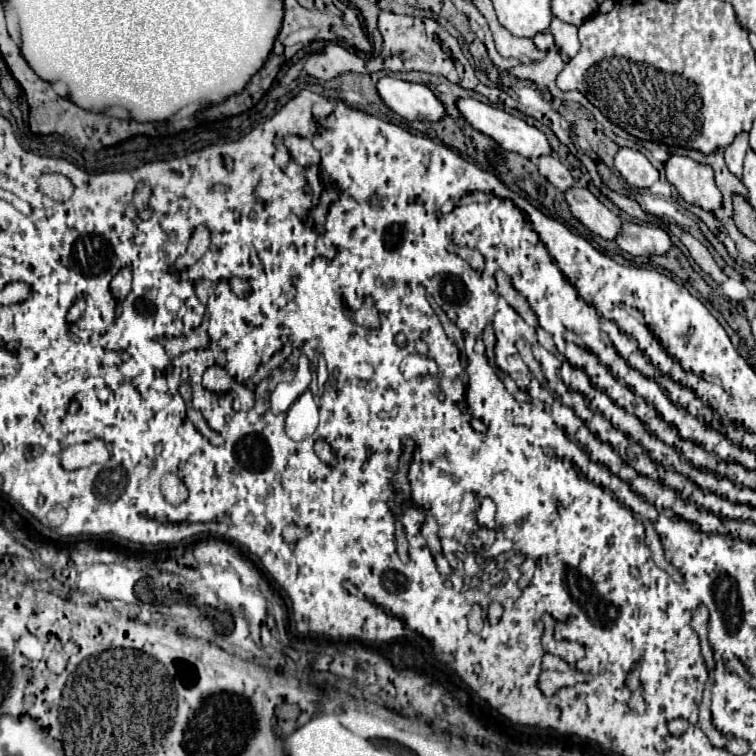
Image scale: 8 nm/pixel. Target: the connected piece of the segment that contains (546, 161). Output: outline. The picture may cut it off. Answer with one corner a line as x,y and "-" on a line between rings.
541,157
539,159
539,171
543,177
547,177
559,191
567,191
571,187
575,187
575,179
569,173
569,169
557,159
557,157

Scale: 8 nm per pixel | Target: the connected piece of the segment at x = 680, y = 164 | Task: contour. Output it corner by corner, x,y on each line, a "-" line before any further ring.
671,155
665,163
667,181
677,187
679,195
707,211
721,207
721,191
715,185
711,165
701,165
687,155

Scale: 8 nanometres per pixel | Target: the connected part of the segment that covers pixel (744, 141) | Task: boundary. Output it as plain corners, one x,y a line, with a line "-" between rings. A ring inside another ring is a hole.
739,133
733,143
725,149
725,163
729,167
729,171
737,177
741,177
743,171
743,159
745,159
745,151
749,147
749,133

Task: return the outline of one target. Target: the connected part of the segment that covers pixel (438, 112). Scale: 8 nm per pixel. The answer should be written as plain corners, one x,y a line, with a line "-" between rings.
383,77
377,83
377,91
383,103
397,115
409,121
441,121
445,117
445,105
423,83
409,83
397,77

